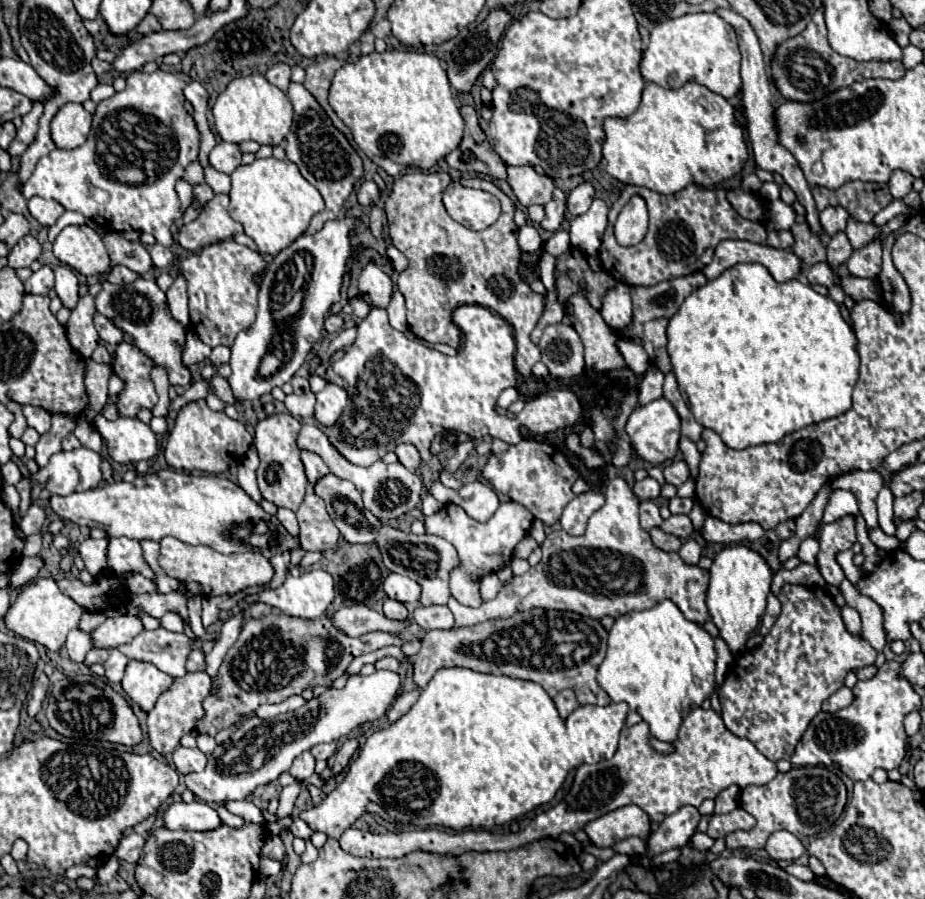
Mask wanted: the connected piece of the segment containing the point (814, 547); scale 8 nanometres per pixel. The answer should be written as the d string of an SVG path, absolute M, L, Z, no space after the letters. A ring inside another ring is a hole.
M809 537L807 541L801 543L797 557L799 557L801 561L805 561L805 563L815 565L815 557L817 557L817 553L819 553L819 539L817 539L817 537Z

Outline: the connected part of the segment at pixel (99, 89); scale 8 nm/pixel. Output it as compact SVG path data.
M97 85L93 91L91 91L91 101L99 103L103 99L109 99L115 95L115 89L111 85Z

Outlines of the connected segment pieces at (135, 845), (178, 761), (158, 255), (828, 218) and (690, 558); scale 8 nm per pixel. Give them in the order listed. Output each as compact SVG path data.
M129 835L127 839L121 841L121 845L115 851L115 855L121 857L121 859L135 859L135 857L139 857L141 845L143 845L143 837L141 835Z
M177 747L173 751L173 763L175 769L183 775L193 773L193 771L203 771L207 765L207 757L199 751L199 749L185 749L185 747Z
M155 243L155 245L149 249L149 253L151 253L153 265L155 265L157 269L167 269L167 267L173 263L173 253L171 253L169 247L163 247L163 245Z
M825 207L821 211L821 225L829 237L835 235L837 231L845 231L847 219L849 219L849 213L843 207Z
M687 539L679 551L679 555L683 557L683 561L687 561L689 565L695 565L701 557L701 545L695 539Z

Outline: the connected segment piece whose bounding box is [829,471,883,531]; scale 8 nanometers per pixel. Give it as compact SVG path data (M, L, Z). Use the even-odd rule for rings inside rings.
M851 471L843 477L835 477L835 481L829 483L831 489L851 489L859 497L861 515L867 523L867 531L877 529L877 507L875 499L879 489L883 487L883 477L877 471Z

